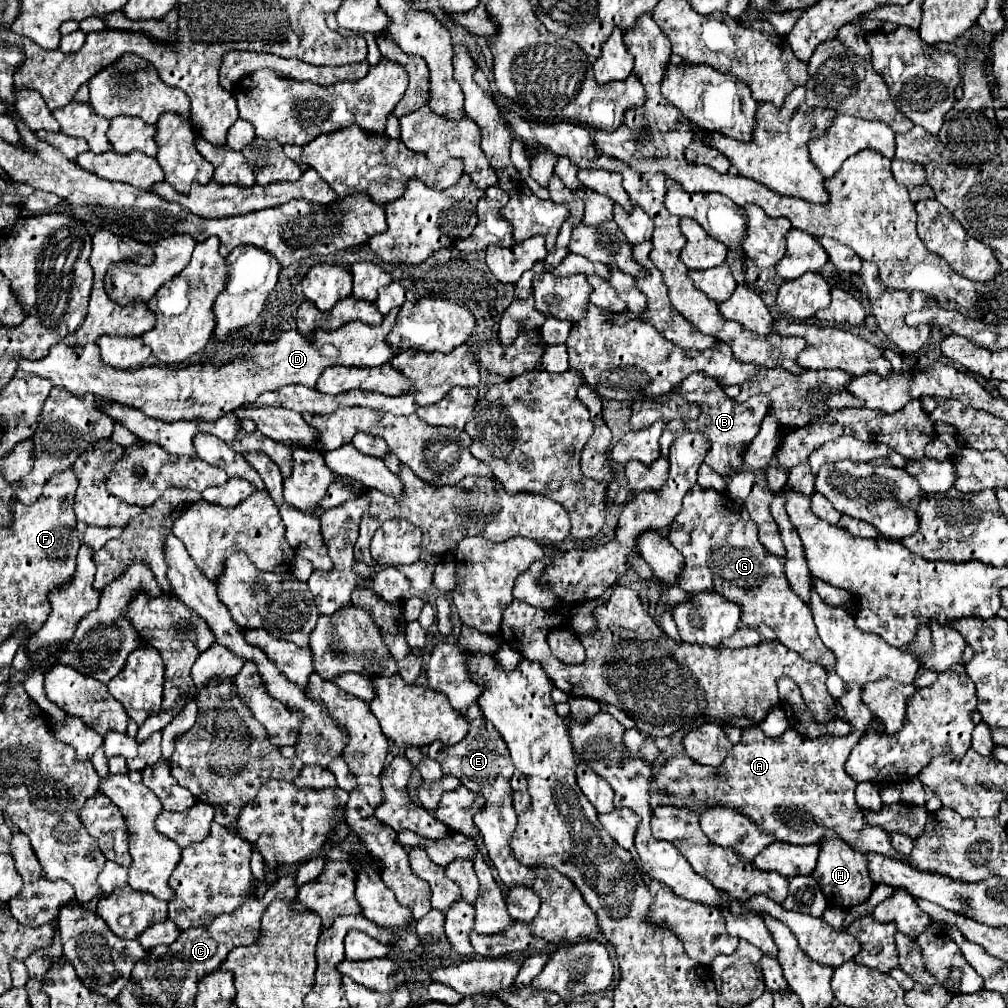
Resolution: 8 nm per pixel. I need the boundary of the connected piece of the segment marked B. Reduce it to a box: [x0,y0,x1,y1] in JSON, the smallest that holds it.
[673,374,771,478]

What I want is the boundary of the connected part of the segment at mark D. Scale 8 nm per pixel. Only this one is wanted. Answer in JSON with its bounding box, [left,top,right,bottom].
[21,308,397,422]

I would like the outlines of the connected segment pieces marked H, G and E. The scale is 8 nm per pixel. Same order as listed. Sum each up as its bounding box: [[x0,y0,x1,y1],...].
[[811,832,873,910],[667,484,847,700],[427,718,535,888]]

